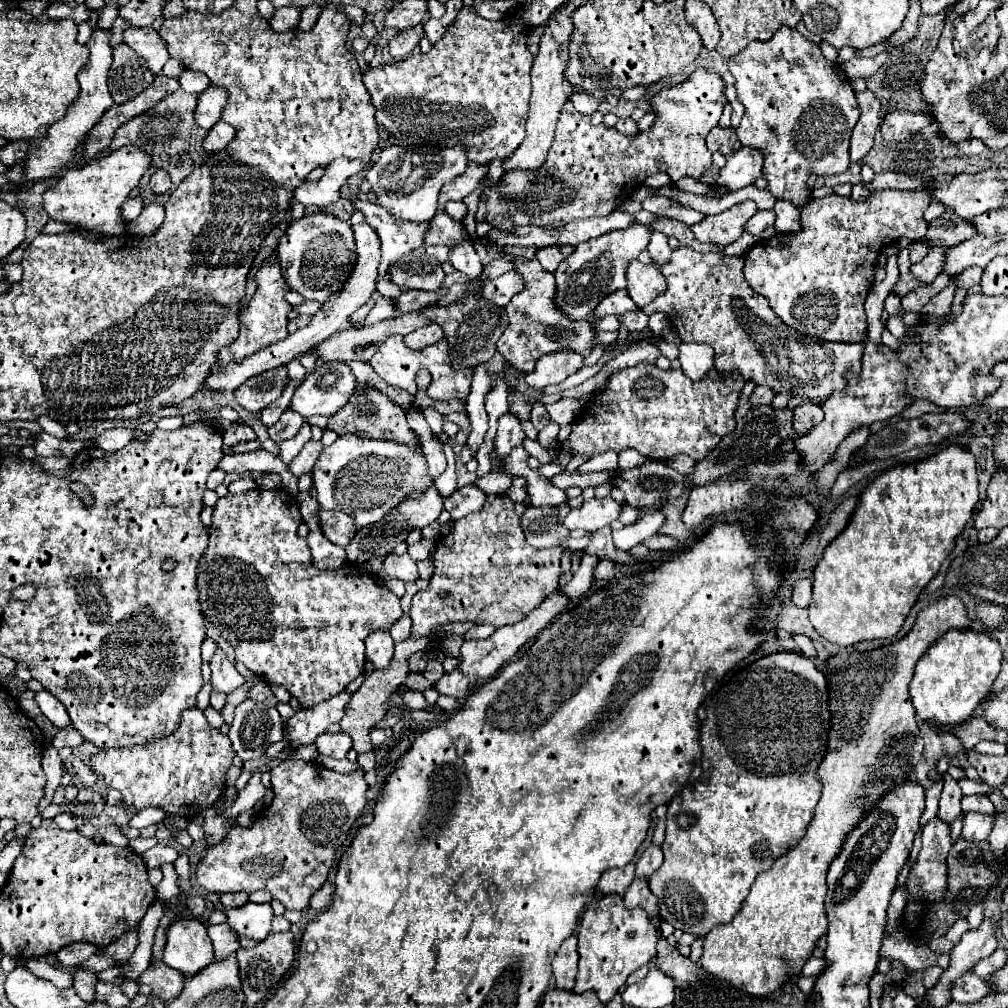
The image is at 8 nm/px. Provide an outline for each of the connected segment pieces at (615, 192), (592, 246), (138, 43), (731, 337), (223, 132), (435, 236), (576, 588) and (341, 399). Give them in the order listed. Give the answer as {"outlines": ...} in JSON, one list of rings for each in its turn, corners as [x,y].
{"outlines":[[[[696,69],[686,81],[664,87],[660,93],[650,97],[652,113],[656,115],[654,125],[646,133],[638,133],[632,137],[626,137],[612,127],[606,125],[590,125],[590,117],[582,115],[574,109],[570,101],[564,103],[558,123],[556,123],[556,135],[554,143],[548,151],[548,159],[540,171],[522,171],[516,169],[514,173],[504,173],[502,179],[496,185],[486,187],[480,209],[476,213],[476,219],[486,219],[492,227],[500,229],[512,229],[520,225],[544,225],[544,227],[564,227],[570,221],[586,219],[586,217],[602,217],[618,209],[626,199],[630,199],[634,187],[642,185],[646,177],[656,175],[658,171],[664,171],[670,175],[670,181],[676,183],[684,177],[700,179],[710,167],[712,167],[712,151],[706,147],[708,133],[718,125],[718,119],[728,103],[724,95],[726,83],[714,69]]],[[[636,223],[630,229],[624,231],[610,231],[604,237],[594,237],[592,241],[576,245],[574,253],[566,257],[554,277],[556,277],[556,303],[568,317],[574,321],[588,319],[588,313],[594,311],[594,307],[608,297],[608,293],[614,293],[618,289],[626,289],[626,267],[632,259],[638,257],[640,251],[646,249],[650,241],[652,229]]],[[[128,27],[124,31],[124,43],[146,59],[146,65],[154,75],[160,73],[164,63],[170,59],[166,43],[152,27]]],[[[678,247],[672,251],[672,261],[662,265],[662,275],[666,277],[666,295],[654,299],[654,303],[644,307],[644,313],[662,311],[670,317],[670,327],[678,333],[684,343],[706,343],[714,349],[714,365],[720,373],[730,375],[734,369],[742,373],[744,379],[754,379],[758,385],[768,385],[776,393],[792,391],[794,395],[806,395],[808,399],[826,401],[834,389],[844,387],[842,375],[846,371],[860,373],[862,343],[830,343],[796,333],[784,325],[776,313],[770,309],[766,297],[752,291],[742,275],[742,257],[722,257],[722,253],[700,253],[692,247]]],[[[218,121],[206,135],[204,139],[204,151],[208,153],[218,153],[222,151],[230,141],[234,139],[234,127],[230,127],[224,121]]],[[[436,213],[434,219],[430,221],[430,229],[424,237],[426,245],[456,245],[460,237],[466,237],[468,231],[462,223],[454,221],[448,213]]],[[[584,555],[578,571],[572,577],[572,581],[566,585],[558,585],[558,591],[564,593],[566,597],[570,597],[570,601],[580,601],[582,595],[586,595],[592,587],[592,571],[594,571],[596,563],[598,563],[598,557]]],[[[322,363],[312,373],[308,373],[304,383],[296,389],[290,401],[290,409],[304,419],[312,415],[332,415],[348,403],[348,397],[354,393],[354,387],[356,377],[346,363]]]]}

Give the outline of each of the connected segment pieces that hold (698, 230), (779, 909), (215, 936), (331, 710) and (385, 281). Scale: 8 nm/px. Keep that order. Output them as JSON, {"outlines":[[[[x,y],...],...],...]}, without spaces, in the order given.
{"outlines":[[[[744,201],[734,205],[718,215],[708,215],[700,223],[692,225],[694,239],[700,243],[714,243],[714,245],[730,245],[744,233],[744,223],[756,213],[754,201]]],[[[940,597],[924,607],[914,627],[900,641],[874,649],[870,653],[842,651],[834,655],[826,667],[824,675],[830,687],[830,711],[832,711],[832,729],[828,737],[828,753],[820,763],[818,777],[824,785],[822,797],[816,805],[814,817],[808,825],[802,841],[790,849],[784,857],[776,859],[772,869],[760,873],[742,903],[742,909],[734,915],[730,923],[714,927],[708,935],[704,935],[704,953],[700,957],[700,965],[704,971],[720,977],[722,981],[732,983],[734,987],[756,995],[766,997],[778,991],[786,981],[800,975],[806,959],[812,955],[816,941],[826,933],[826,913],[824,913],[824,895],[826,895],[826,875],[832,859],[842,849],[844,837],[866,817],[866,813],[880,801],[880,797],[894,785],[910,779],[914,765],[922,757],[922,739],[908,739],[900,731],[916,731],[916,713],[912,707],[912,699],[908,693],[908,685],[914,675],[914,667],[918,659],[928,651],[928,647],[942,637],[950,629],[970,629],[972,619],[960,597]]],[[[208,923],[206,929],[208,929],[208,937],[214,943],[214,957],[216,957],[216,961],[226,959],[226,957],[230,957],[232,953],[236,953],[240,949],[238,935],[228,923],[220,923],[220,925]]],[[[344,689],[330,701],[322,701],[320,705],[310,709],[300,709],[292,719],[288,719],[288,727],[284,733],[290,739],[290,749],[314,743],[318,735],[326,733],[328,725],[338,723],[344,717],[344,709],[350,701],[352,693]]],[[[388,275],[383,277],[378,283],[376,283],[376,289],[377,292],[388,298],[396,299],[403,293],[403,290],[400,287],[394,285],[390,281]]]]}

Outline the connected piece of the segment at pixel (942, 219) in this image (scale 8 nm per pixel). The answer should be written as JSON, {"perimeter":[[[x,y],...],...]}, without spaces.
{"perimeter":[[[946,211],[934,223],[930,223],[926,235],[928,235],[932,247],[938,247],[938,245],[954,247],[954,245],[962,243],[964,239],[974,237],[976,227],[972,225],[970,219],[962,219],[962,217],[956,217],[956,213]]]}

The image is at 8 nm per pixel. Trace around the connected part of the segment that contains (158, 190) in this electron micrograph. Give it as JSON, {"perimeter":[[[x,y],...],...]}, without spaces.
{"perimeter":[[[156,169],[156,173],[152,175],[152,179],[150,179],[150,189],[154,191],[154,195],[162,195],[162,193],[166,193],[168,189],[170,189],[170,177],[168,177],[168,173],[166,171],[162,171],[162,169]]]}

